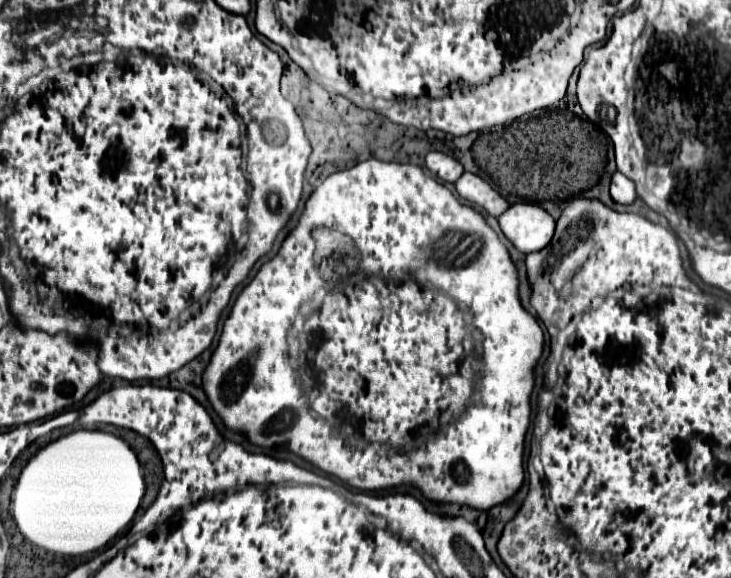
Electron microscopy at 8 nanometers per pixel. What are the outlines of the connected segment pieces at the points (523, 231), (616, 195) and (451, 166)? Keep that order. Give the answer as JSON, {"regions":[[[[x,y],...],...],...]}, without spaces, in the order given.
{"regions":[[[[518,202],[498,216],[498,224],[504,236],[514,244],[516,250],[530,254],[538,252],[552,240],[554,218],[536,204]]],[[[614,172],[612,174],[612,184],[610,184],[610,194],[616,202],[630,204],[636,198],[634,182],[630,178],[626,178],[622,172]]],[[[428,152],[426,168],[442,182],[456,182],[458,176],[462,176],[462,172],[464,172],[462,164],[444,152]]]]}

